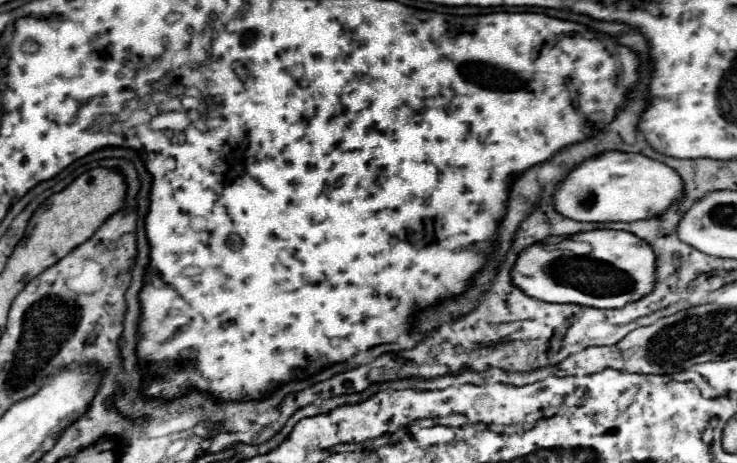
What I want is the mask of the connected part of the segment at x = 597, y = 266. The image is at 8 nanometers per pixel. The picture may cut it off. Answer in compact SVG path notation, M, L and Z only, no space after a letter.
M593 229L571 235L571 239L587 241L591 253L573 255L571 251L547 251L543 243L533 243L517 255L511 269L511 283L525 295L547 303L577 303L597 309L619 309L637 301L655 287L655 253L639 237L627 231Z

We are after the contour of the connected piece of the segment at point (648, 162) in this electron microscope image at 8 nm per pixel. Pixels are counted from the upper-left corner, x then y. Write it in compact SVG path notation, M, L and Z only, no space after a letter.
M603 151L573 167L565 179L555 185L553 207L557 213L575 221L639 221L661 215L671 201L683 197L683 181L665 163L639 153Z

